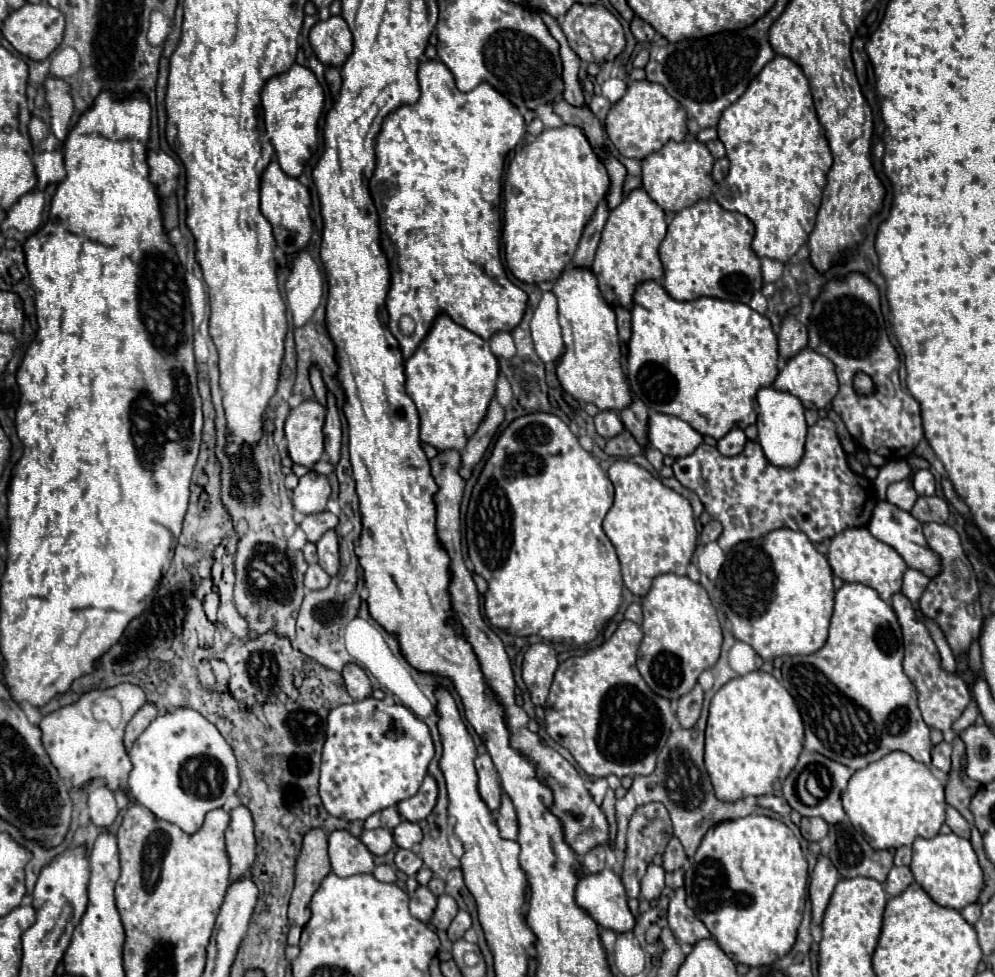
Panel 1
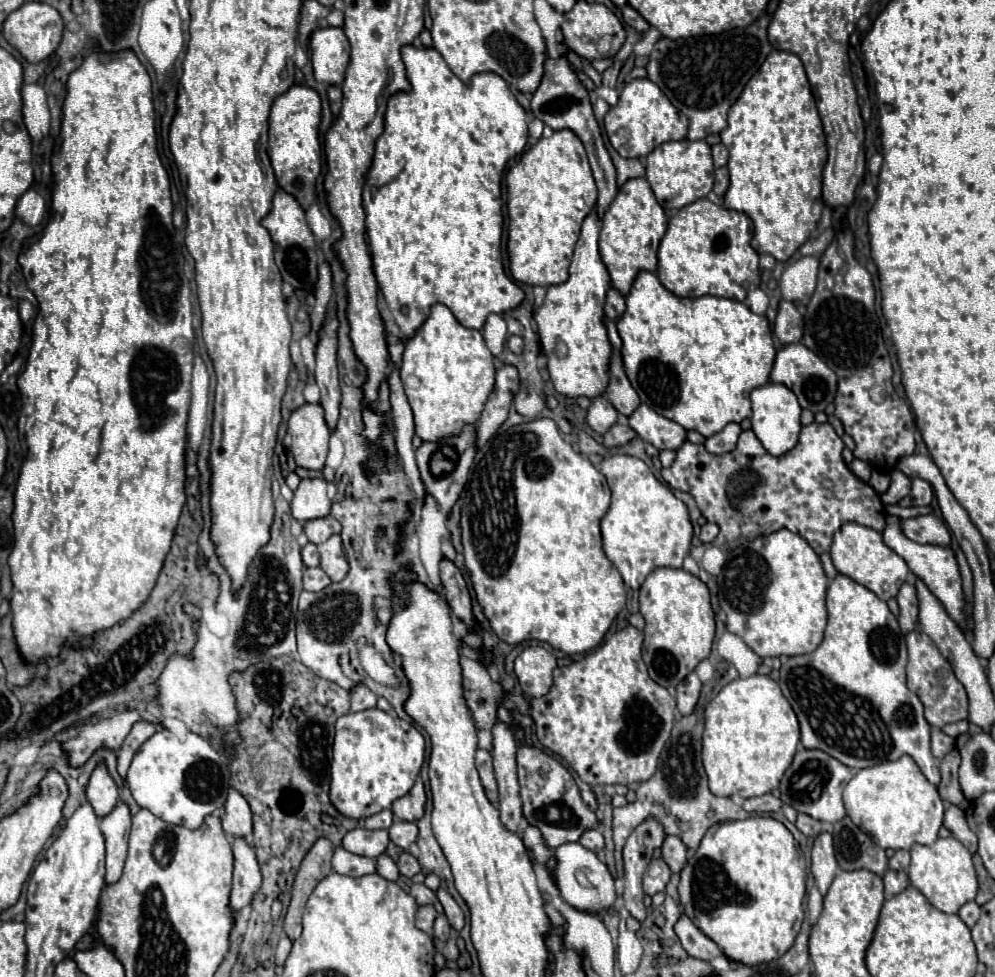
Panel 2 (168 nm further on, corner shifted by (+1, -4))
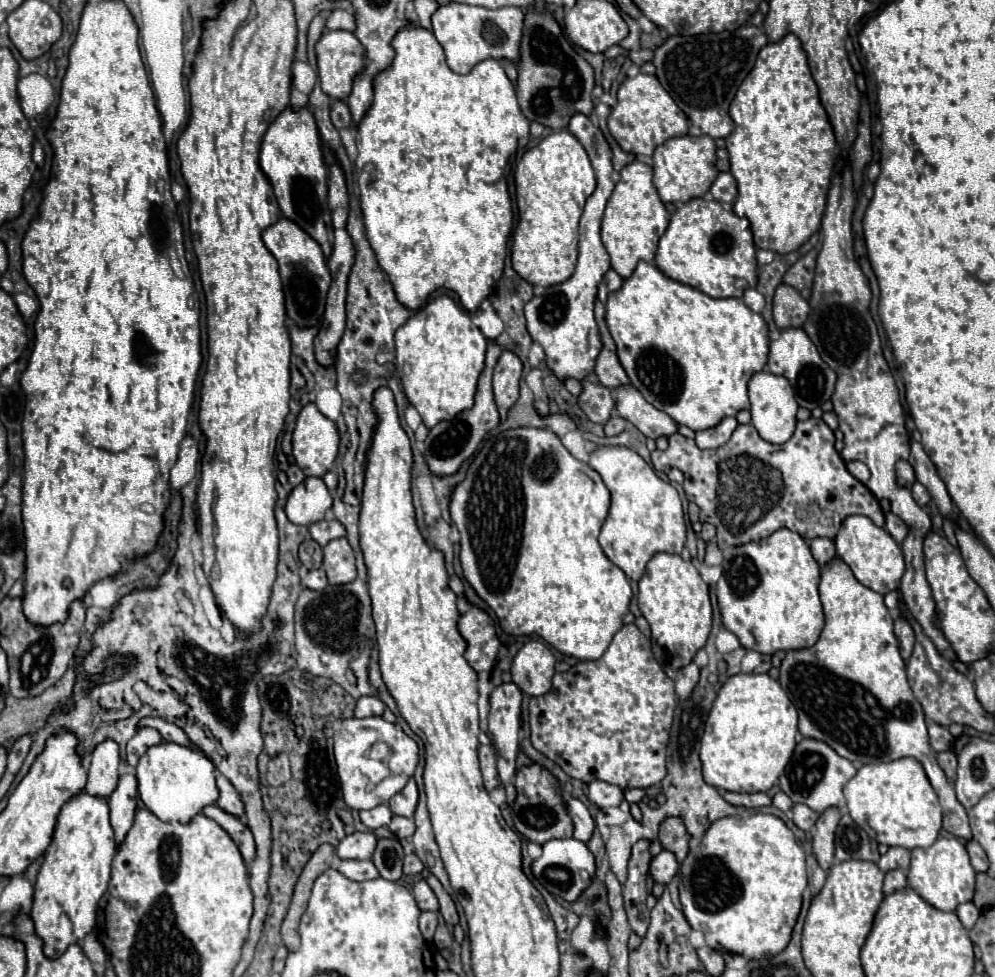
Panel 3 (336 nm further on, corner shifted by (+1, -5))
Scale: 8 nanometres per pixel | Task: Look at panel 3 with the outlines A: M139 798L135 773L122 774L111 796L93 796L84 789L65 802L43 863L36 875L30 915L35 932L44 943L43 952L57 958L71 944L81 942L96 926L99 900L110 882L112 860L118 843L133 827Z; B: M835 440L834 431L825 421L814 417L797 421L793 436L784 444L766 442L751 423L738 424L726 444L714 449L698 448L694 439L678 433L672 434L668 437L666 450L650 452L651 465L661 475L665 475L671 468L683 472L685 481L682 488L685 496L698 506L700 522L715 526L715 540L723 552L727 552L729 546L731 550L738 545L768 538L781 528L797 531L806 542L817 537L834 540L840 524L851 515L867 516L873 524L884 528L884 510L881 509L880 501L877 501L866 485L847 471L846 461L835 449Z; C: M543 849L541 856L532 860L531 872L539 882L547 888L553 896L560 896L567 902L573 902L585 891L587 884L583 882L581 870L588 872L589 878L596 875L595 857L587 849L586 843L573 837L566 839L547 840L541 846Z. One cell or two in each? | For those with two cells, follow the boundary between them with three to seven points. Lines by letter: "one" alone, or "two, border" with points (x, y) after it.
A: two, border (108, 797), (110, 824), (114, 840), (117, 843)
B: one
C: one

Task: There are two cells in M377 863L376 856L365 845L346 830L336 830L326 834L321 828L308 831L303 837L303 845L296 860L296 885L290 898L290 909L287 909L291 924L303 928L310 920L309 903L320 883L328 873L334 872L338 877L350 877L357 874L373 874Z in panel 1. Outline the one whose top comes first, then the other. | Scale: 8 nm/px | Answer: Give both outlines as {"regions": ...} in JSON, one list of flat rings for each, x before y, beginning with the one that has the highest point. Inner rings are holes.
{"regions":[[[321,828,308,831,303,837,303,845,296,860,296,885,290,898,290,909,287,909,291,924,303,928,310,920,309,903,320,883,331,873,329,859,329,834]],[[332,832,328,837,328,845,331,872,336,873,338,877,373,874,377,863,376,856,351,832]]]}

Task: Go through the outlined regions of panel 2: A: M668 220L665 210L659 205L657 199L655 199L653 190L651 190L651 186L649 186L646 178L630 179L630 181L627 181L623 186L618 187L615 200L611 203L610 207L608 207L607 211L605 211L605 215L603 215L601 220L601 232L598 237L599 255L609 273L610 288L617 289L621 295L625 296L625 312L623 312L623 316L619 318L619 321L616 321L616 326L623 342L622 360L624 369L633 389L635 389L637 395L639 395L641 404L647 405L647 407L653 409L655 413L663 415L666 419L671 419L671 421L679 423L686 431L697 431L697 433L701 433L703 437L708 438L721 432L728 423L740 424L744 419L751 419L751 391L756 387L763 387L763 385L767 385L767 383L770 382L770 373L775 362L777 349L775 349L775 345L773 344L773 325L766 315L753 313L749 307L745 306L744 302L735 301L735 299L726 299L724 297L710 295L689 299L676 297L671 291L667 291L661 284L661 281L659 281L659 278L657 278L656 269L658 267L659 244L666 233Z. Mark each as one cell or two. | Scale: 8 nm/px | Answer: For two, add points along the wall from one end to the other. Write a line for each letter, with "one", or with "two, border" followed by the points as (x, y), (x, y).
A: two, border (655, 272), (642, 270), (634, 278), (626, 296)

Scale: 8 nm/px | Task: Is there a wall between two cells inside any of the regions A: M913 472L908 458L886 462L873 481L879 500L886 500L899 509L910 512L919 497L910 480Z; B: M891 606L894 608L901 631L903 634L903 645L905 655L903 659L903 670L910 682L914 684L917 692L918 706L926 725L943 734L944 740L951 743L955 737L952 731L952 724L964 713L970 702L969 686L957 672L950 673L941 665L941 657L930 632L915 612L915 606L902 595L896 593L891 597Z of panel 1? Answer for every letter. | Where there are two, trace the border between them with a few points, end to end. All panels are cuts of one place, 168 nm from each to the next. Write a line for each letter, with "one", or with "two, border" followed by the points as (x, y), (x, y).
A: two, border (909, 479), (904, 478), (894, 481), (886, 489), (885, 499)
B: one

